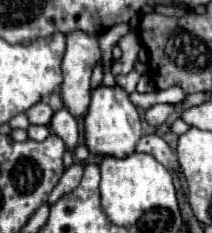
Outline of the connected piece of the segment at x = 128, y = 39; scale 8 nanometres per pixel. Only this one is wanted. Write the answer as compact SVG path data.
M129 32L129 34L125 34L125 36L119 40L117 46L123 50L123 56L121 56L121 60L119 60L117 64L113 64L113 68L111 68L113 76L127 74L127 72L133 70L133 64L135 64L135 60L137 60L137 52L141 50L143 44L141 44L139 34Z

